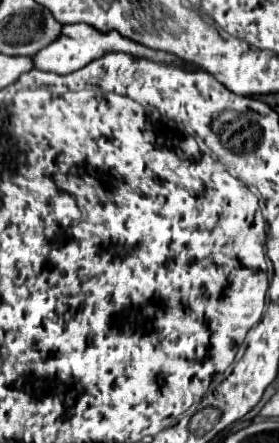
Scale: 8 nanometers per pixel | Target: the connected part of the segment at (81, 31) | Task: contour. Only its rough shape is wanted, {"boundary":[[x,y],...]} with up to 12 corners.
{"boundary":[[65,24],[37,52],[37,70],[71,74],[105,52],[129,52],[153,62],[183,62],[149,50],[119,32]]}

